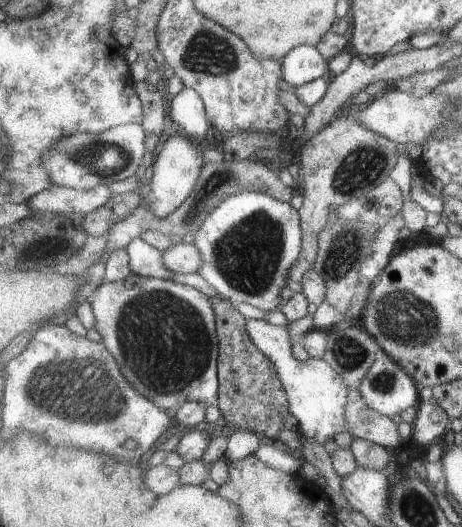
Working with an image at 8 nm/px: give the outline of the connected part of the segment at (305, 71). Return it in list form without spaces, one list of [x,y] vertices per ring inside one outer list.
[[[297,46],[281,61],[284,80],[295,88],[319,79],[329,71],[329,60],[319,53],[316,46]]]

